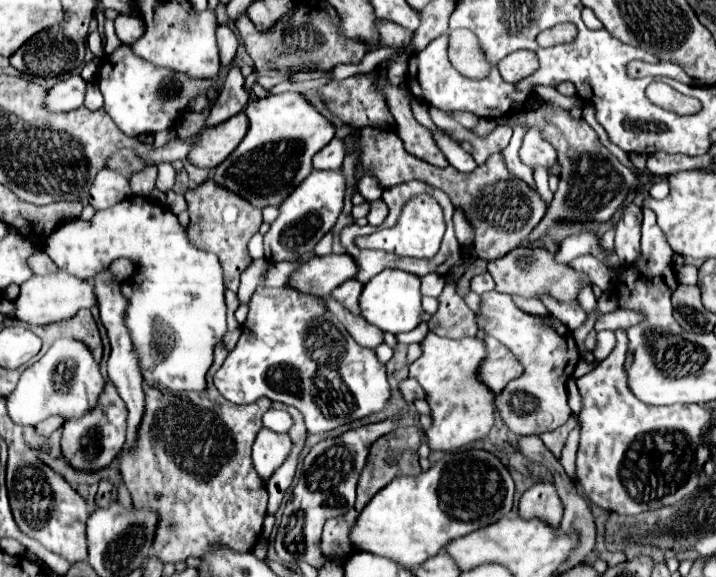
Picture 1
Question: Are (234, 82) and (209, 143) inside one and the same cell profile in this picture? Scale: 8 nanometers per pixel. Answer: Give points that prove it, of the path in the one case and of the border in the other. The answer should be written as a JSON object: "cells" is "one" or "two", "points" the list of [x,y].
{"cells":"two","points":[[203,129],[221,124],[222,122],[228,120],[228,118],[231,118],[232,116],[235,116],[236,114],[239,114],[243,111]]}

